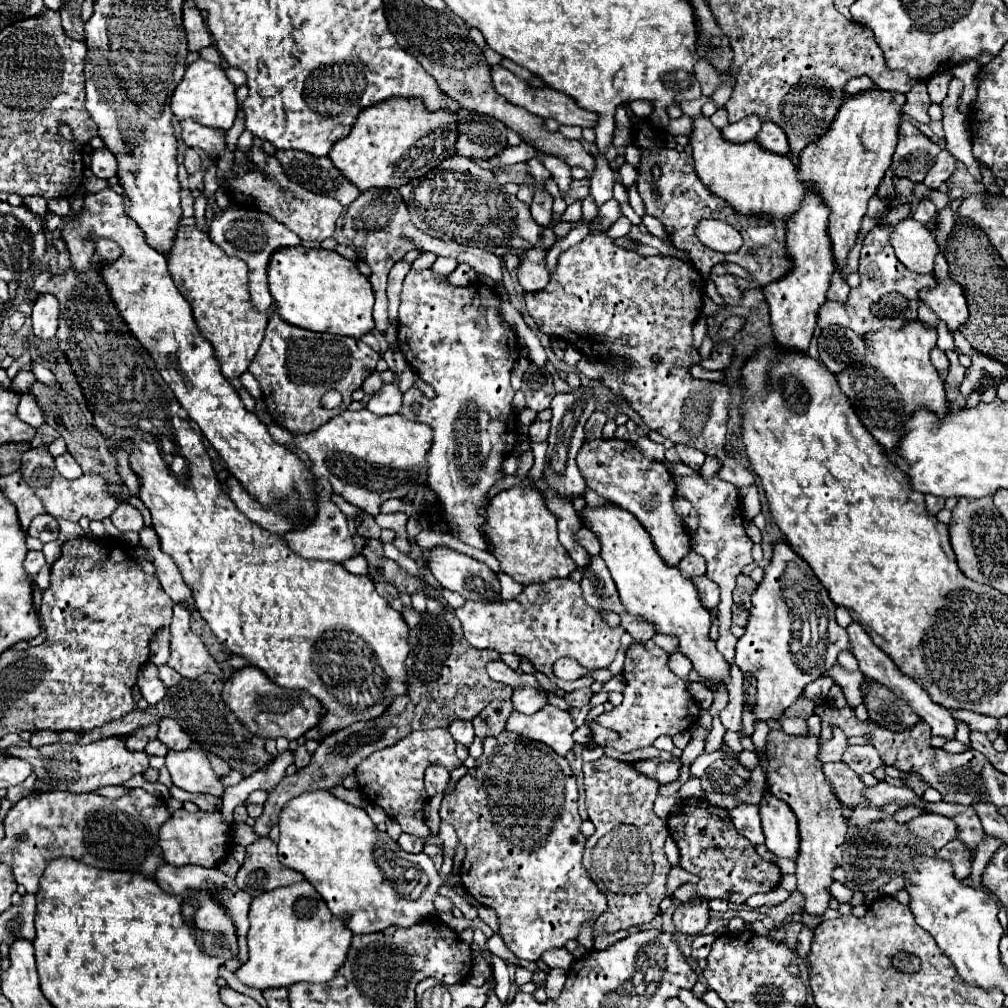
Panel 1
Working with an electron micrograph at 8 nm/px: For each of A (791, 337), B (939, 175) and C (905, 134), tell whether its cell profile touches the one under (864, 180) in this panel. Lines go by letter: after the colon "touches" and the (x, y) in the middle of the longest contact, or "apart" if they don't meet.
A: touches (827, 224)
B: apart
C: touches (896, 144)

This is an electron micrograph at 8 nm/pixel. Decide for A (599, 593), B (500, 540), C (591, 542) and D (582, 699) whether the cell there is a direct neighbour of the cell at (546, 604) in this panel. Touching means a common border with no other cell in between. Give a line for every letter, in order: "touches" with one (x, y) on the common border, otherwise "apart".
A: touches (586, 602)
B: touches (547, 581)
C: apart
D: touches (577, 688)

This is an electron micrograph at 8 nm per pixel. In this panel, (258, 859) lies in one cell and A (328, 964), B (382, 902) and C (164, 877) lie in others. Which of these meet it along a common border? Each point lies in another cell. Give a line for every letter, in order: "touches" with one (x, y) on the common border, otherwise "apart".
A: touches (277, 887)
B: touches (285, 865)
C: touches (241, 889)

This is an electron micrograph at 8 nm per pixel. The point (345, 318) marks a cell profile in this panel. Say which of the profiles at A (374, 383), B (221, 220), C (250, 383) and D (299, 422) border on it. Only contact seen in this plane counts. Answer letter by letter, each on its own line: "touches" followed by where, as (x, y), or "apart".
A: apart
B: touches (266, 271)
C: apart
D: touches (312, 330)

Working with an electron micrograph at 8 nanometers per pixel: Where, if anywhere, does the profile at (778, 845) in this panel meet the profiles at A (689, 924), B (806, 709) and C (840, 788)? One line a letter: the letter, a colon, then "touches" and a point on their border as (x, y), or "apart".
A: apart
B: apart
C: apart

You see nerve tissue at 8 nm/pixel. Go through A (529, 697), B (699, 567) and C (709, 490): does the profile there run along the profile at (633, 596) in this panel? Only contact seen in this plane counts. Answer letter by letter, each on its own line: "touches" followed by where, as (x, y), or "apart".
A: apart
B: touches (684, 574)
C: touches (721, 653)

